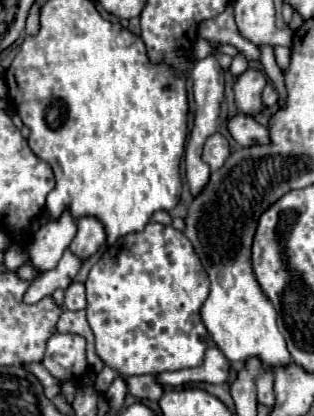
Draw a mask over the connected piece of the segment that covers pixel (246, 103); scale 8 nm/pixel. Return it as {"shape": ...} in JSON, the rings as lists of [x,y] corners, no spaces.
{"shape":[[[247,69],[245,73],[241,73],[233,85],[237,109],[245,115],[253,115],[261,111],[263,109],[261,91],[265,85],[267,85],[267,79],[259,69]]]}

